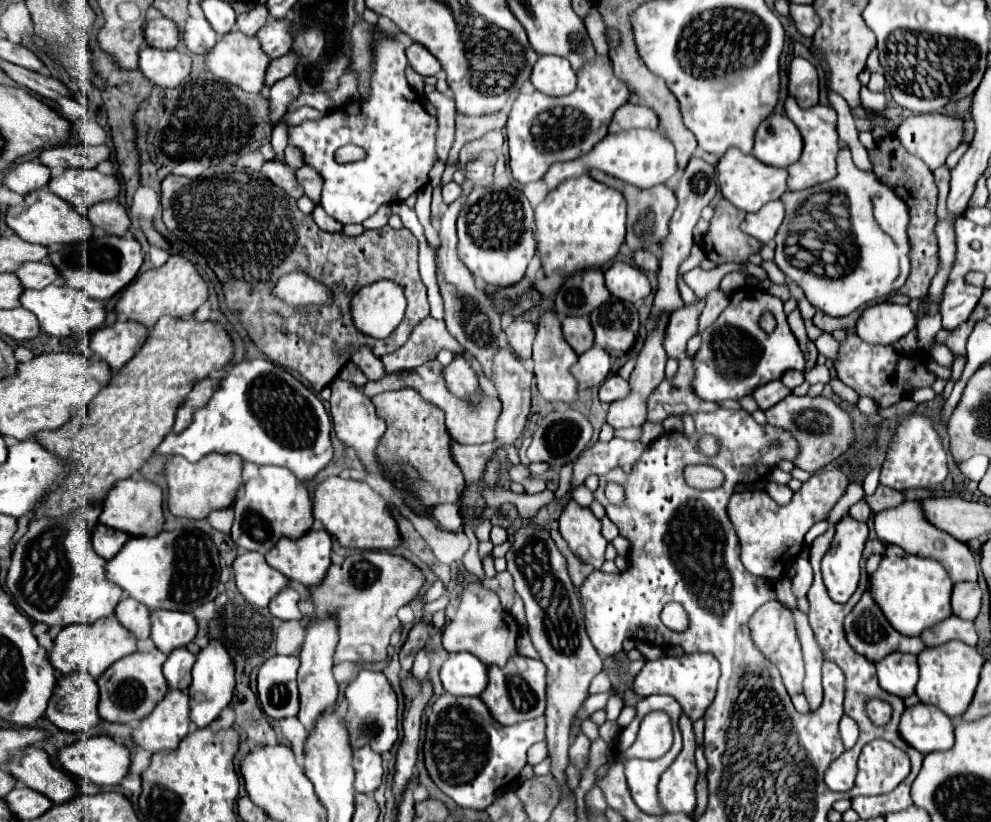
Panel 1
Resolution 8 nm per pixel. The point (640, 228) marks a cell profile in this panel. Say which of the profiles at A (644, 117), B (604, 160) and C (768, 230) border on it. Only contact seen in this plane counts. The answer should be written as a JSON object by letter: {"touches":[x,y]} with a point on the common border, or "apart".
{"A":"apart","B":{"touches":[623,180]},"C":"apart"}

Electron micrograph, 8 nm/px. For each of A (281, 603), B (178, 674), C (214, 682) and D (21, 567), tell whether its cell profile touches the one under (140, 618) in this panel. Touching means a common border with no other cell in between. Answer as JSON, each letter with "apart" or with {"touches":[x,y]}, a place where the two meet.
{"A":"apart","B":"apart","C":"apart","D":{"touches":[117,604]}}

